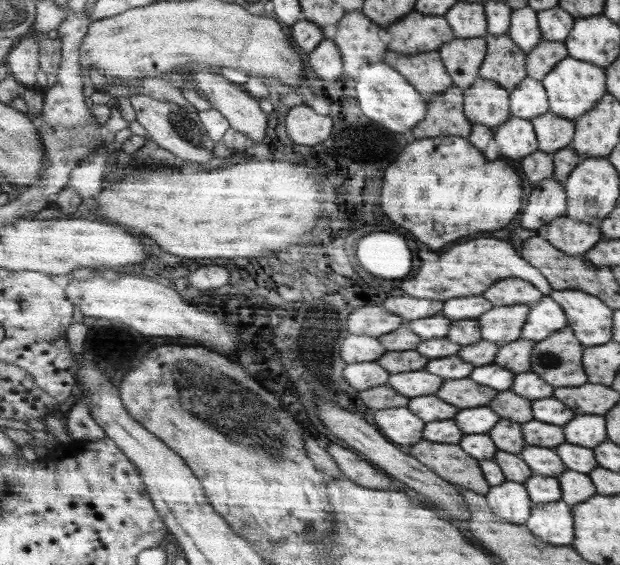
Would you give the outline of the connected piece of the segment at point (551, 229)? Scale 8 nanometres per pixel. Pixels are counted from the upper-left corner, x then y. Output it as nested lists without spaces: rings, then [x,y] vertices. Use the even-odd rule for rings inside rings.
[[[558,217],[543,226],[541,235],[548,239],[548,242],[556,243],[560,251],[568,251],[568,255],[582,255],[592,250],[596,241],[600,239],[598,223],[582,223],[566,217]]]

